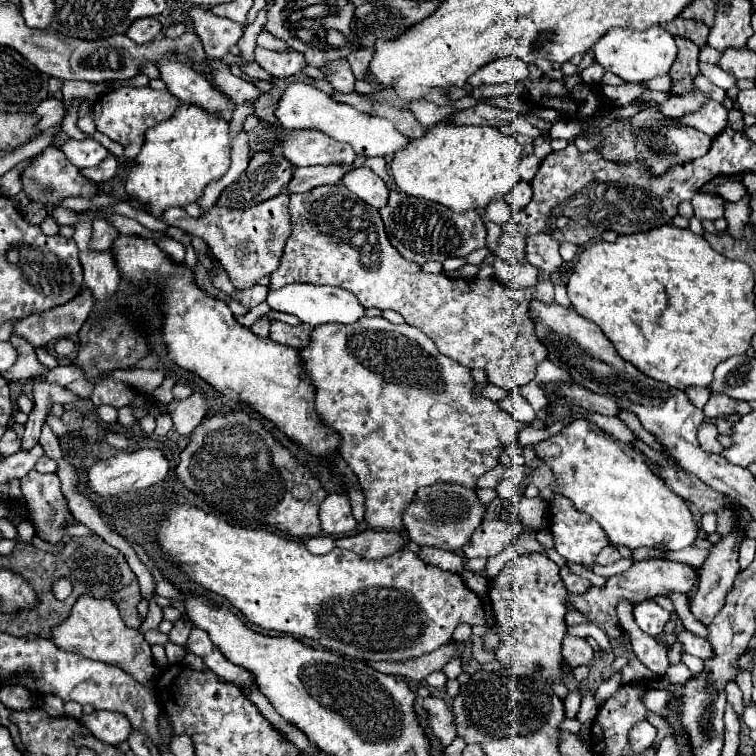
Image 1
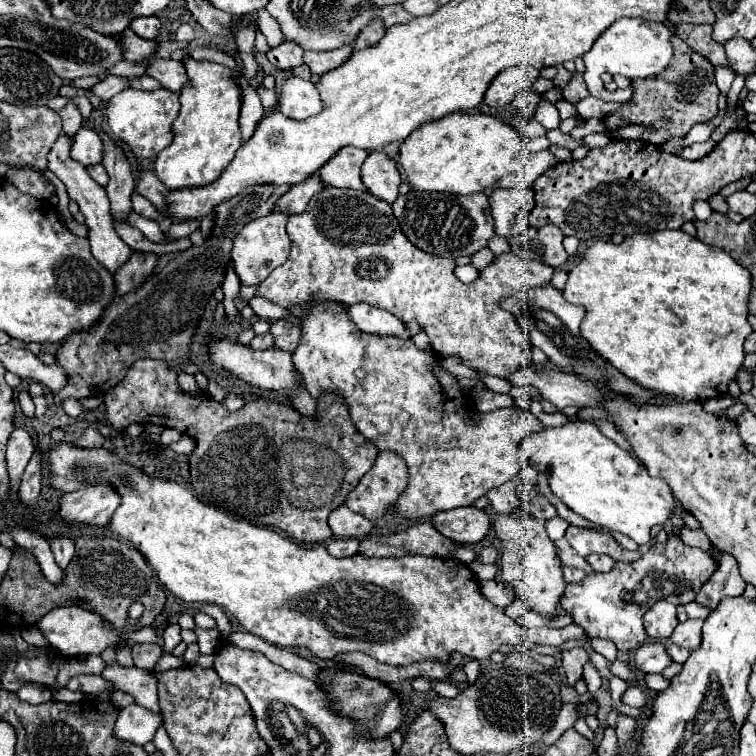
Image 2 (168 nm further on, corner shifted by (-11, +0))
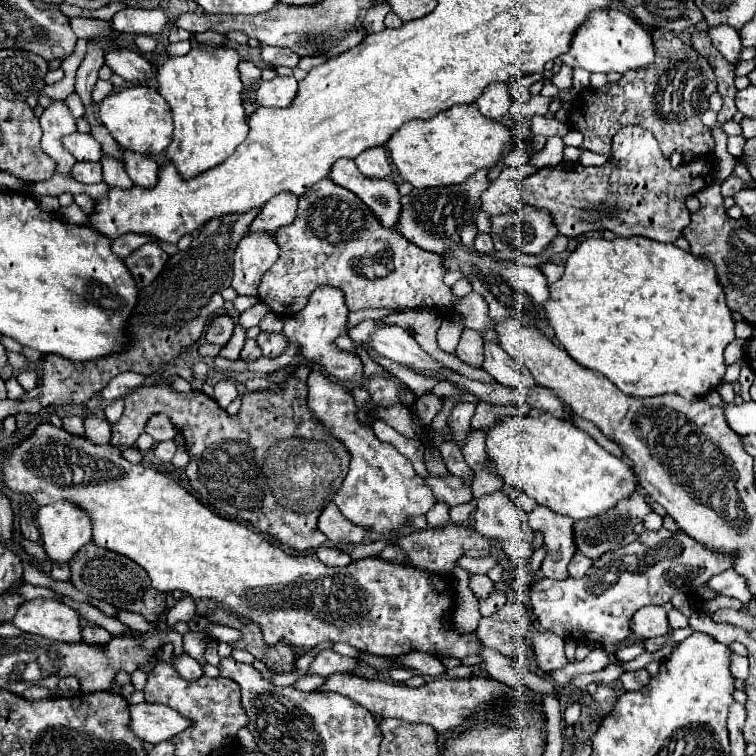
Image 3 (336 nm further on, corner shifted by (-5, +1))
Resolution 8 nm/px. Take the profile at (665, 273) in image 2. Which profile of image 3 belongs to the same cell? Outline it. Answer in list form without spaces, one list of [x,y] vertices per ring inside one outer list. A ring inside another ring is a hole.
[[[634,236],[634,238],[588,238],[584,240],[566,260],[564,274],[558,282],[550,284],[550,298],[544,306],[546,310],[546,322],[550,322],[550,328],[554,330],[556,340],[562,344],[562,348],[584,368],[590,368],[594,372],[604,374],[612,384],[616,384],[624,394],[634,398],[650,398],[660,394],[680,394],[682,398],[704,398],[708,392],[712,392],[724,378],[726,366],[724,366],[724,348],[734,340],[734,320],[732,312],[726,306],[726,298],[722,292],[722,286],[718,286],[716,268],[706,260],[694,258],[690,252],[680,250],[674,244],[660,244],[650,238]]]

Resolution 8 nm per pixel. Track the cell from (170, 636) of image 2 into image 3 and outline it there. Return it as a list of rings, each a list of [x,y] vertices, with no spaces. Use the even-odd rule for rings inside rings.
[[[186,596],[186,598],[178,600],[174,608],[168,610],[166,622],[168,622],[168,624],[176,624],[176,622],[180,622],[180,620],[182,620],[182,622],[190,622],[190,620],[194,618],[194,614],[196,614],[196,604],[194,604],[194,600],[192,600],[190,596]]]

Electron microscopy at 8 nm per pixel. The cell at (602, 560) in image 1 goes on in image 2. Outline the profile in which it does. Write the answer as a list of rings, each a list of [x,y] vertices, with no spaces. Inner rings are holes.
[[[588,555],[586,559],[596,571],[610,571],[616,565],[616,559],[612,559],[610,555]]]

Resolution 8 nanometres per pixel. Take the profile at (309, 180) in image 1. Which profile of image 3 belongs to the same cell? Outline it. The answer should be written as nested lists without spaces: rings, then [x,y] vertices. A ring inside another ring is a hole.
[[[288,192],[278,194],[270,202],[266,202],[266,206],[254,218],[254,222],[250,226],[250,232],[274,234],[278,228],[288,226],[296,218],[296,214],[294,214],[296,212],[296,204],[298,204],[296,196],[292,196]]]

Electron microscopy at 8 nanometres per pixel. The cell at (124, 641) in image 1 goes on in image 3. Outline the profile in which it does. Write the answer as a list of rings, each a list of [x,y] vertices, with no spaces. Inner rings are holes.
[[[50,598],[26,600],[22,606],[18,606],[18,612],[12,622],[28,634],[38,634],[64,642],[82,640],[78,614],[70,606]]]

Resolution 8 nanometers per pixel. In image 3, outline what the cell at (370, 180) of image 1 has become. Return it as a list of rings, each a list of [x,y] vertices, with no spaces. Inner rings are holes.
[[[376,146],[376,148],[362,152],[354,162],[358,170],[368,178],[388,178],[392,172],[384,146]]]

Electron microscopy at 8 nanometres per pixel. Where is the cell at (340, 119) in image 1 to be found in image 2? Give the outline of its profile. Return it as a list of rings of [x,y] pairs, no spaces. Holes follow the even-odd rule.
[[[300,77],[286,79],[280,95],[278,109],[296,121],[304,121],[322,111],[322,99],[312,81],[304,81]]]

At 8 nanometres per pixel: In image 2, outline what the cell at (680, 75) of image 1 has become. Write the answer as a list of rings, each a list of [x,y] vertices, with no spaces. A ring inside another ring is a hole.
[[[672,35],[672,45],[674,45],[674,57],[668,69],[662,75],[656,75],[652,79],[636,79],[632,81],[634,85],[634,97],[630,107],[622,107],[620,111],[612,113],[610,117],[604,117],[604,123],[608,129],[624,127],[626,123],[638,123],[638,125],[652,125],[654,121],[668,117],[672,121],[670,129],[662,129],[656,133],[646,133],[644,139],[652,145],[660,145],[668,141],[670,137],[684,137],[692,125],[704,123],[718,113],[718,87],[714,83],[714,65],[692,51],[680,37]]]

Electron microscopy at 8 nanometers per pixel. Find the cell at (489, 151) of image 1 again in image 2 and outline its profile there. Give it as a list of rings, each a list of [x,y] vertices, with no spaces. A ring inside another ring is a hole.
[[[450,113],[412,131],[400,147],[400,165],[408,183],[420,191],[472,195],[494,187],[506,175],[518,175],[526,159],[526,139],[510,125],[484,113]]]

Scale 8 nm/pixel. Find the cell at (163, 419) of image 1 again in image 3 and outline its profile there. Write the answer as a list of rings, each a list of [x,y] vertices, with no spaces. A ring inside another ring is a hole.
[[[166,440],[166,442],[162,442],[162,444],[158,444],[158,446],[154,448],[156,458],[160,458],[162,462],[170,462],[172,456],[174,456],[174,452],[176,452],[176,444],[174,444],[174,440]]]

